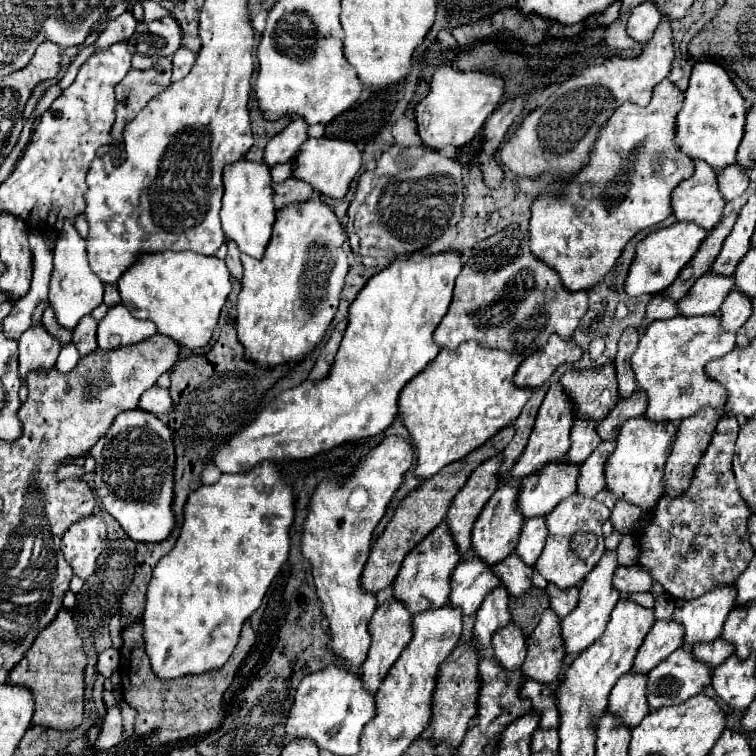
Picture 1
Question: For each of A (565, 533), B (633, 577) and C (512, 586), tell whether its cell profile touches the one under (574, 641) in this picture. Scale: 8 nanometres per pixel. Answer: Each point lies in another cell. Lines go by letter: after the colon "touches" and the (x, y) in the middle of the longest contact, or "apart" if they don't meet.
A: touches (592, 567)
B: touches (613, 582)
C: apart

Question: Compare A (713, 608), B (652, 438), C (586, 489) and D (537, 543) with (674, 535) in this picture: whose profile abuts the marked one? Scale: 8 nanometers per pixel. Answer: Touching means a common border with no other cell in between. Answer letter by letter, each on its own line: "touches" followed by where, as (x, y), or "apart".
A: touches (705, 592)
B: touches (656, 503)
C: apart
D: apart

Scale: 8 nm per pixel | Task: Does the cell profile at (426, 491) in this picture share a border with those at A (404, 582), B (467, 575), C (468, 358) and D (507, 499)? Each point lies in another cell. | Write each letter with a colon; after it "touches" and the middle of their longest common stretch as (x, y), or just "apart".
A: touches (413, 548)
B: apart
C: touches (470, 453)
D: apart

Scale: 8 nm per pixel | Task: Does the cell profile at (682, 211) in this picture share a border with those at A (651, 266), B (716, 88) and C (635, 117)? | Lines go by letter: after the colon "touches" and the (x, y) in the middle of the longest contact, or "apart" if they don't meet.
A: touches (695, 223)
B: touches (707, 163)
C: touches (677, 185)

